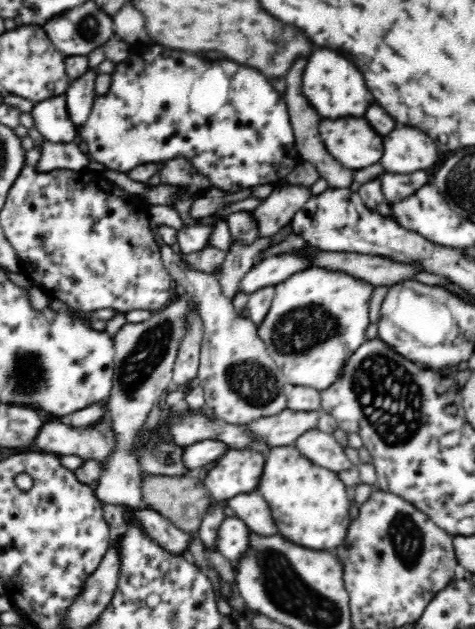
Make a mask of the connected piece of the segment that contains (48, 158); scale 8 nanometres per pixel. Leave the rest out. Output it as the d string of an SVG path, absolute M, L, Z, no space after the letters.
M31 128L29 136L35 142L46 146L42 150L42 158L39 160L37 170L41 172L55 170L56 167L67 170L79 170L89 166L89 155L84 151L82 145L77 141L69 143L48 144L43 140L42 135Z

